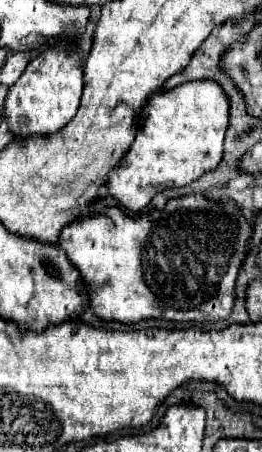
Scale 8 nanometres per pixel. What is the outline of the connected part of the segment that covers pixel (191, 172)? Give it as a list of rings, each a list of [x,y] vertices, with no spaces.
[[[200,79],[182,83],[170,91],[152,93],[142,113],[144,123],[140,119],[134,143],[122,165],[108,177],[110,195],[130,211],[144,209],[156,193],[184,187],[220,163],[230,119],[230,99],[216,81]]]

